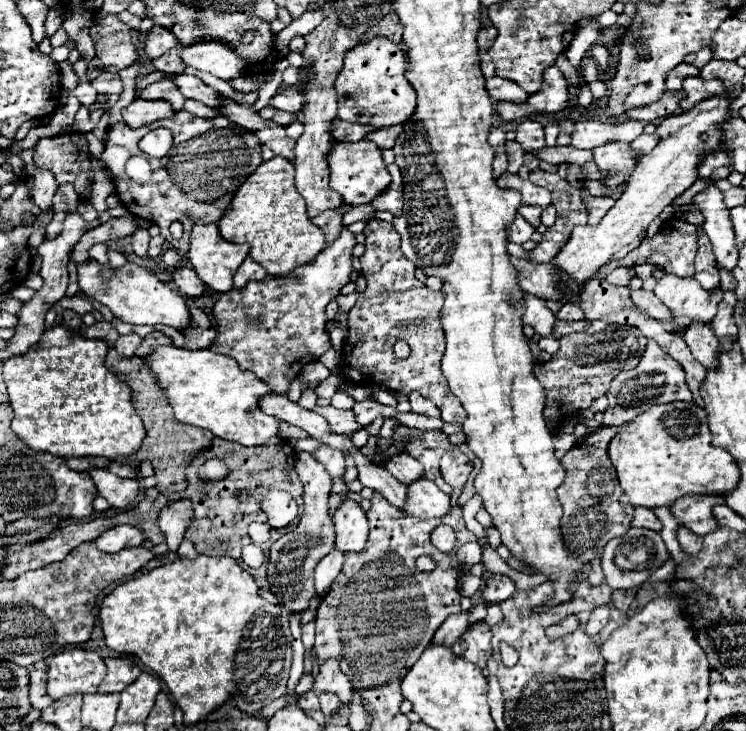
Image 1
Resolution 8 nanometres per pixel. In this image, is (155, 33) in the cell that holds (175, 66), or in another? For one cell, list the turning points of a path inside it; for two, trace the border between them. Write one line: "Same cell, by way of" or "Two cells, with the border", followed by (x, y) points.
Two cells, with the border (149, 62), (151, 60), (157, 59), (158, 57), (161, 57), (162, 55), (164, 55), (164, 53), (170, 51), (170, 49), (180, 48)

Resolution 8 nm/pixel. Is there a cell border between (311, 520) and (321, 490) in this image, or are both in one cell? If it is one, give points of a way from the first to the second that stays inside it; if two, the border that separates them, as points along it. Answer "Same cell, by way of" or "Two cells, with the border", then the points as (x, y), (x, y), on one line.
Same cell, by way of (319, 506)

